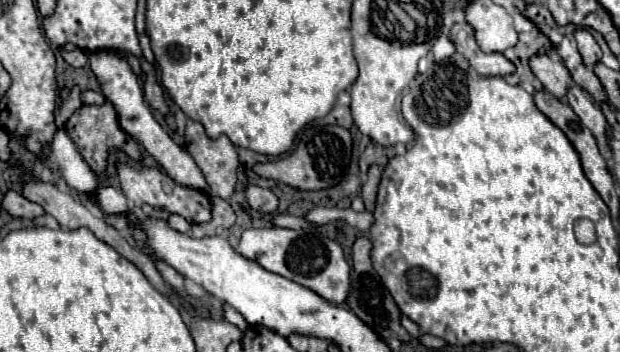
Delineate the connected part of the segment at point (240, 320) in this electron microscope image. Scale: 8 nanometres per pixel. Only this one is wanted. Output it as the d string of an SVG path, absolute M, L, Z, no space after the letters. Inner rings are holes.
M223 305L223 309L225 309L225 319L227 319L231 325L235 325L235 327L241 329L241 331L247 329L247 321L245 321L245 317L243 317L237 309L233 309L231 305Z

